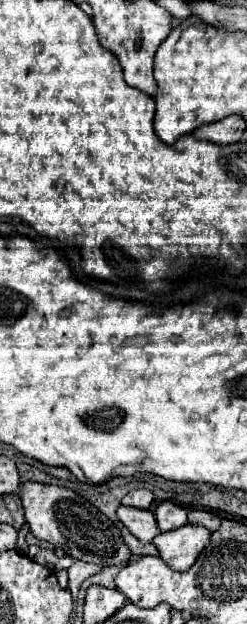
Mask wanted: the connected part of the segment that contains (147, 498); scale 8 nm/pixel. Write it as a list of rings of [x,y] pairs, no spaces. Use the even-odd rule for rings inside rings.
[[[134,489],[122,499],[122,505],[130,505],[130,507],[136,507],[136,509],[150,509],[152,501],[154,501],[152,491],[148,491],[148,489]]]

